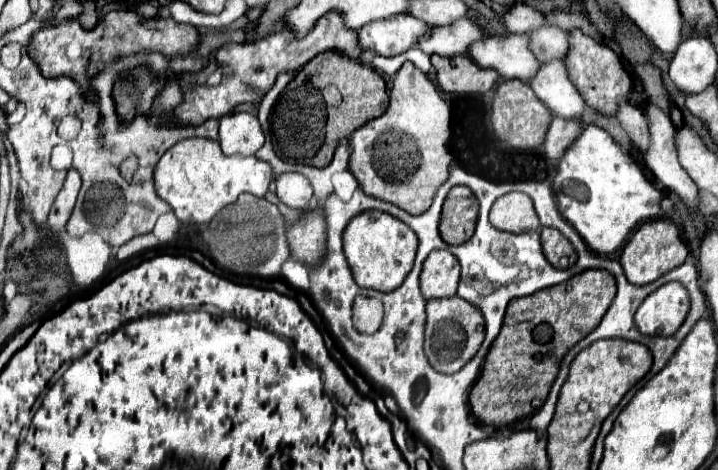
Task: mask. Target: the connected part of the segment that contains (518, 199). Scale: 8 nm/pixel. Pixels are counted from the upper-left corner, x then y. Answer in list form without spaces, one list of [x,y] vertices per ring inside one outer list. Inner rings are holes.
[[[507,193],[499,197],[491,207],[489,221],[493,227],[515,235],[537,231],[541,227],[533,201],[525,193]]]

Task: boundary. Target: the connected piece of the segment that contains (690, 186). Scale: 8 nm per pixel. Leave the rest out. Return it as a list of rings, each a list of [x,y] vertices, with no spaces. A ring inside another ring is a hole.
[[[645,105],[645,117],[647,117],[647,123],[649,123],[649,135],[651,135],[651,141],[649,141],[649,147],[645,151],[645,163],[647,167],[655,173],[655,177],[663,183],[663,187],[667,187],[669,191],[675,191],[683,203],[693,209],[697,207],[699,203],[699,193],[697,193],[697,187],[695,183],[691,181],[691,177],[687,175],[687,171],[679,165],[677,161],[677,151],[675,151],[675,145],[673,145],[673,135],[675,135],[675,127],[669,119],[667,113],[663,113],[657,105]]]

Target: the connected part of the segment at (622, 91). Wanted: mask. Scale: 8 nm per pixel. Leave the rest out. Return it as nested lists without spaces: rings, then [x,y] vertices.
[[[579,29],[569,31],[569,51],[565,57],[565,65],[569,71],[569,79],[571,83],[577,87],[577,91],[581,93],[581,97],[585,99],[585,103],[603,113],[603,115],[617,115],[617,103],[621,99],[627,99],[631,93],[631,79],[625,73],[619,55],[609,49],[603,43],[597,43],[593,37],[581,33]]]

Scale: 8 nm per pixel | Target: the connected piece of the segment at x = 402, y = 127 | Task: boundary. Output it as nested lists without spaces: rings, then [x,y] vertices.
[[[405,63],[393,81],[393,89],[389,91],[391,103],[389,109],[381,115],[365,123],[361,129],[357,129],[349,143],[351,143],[351,161],[349,169],[359,181],[361,189],[377,199],[383,199],[387,203],[393,203],[401,207],[403,211],[411,215],[425,213],[431,207],[431,201],[439,189],[449,177],[449,167],[453,161],[453,155],[449,151],[451,143],[451,103],[447,103],[437,85],[429,79],[427,73],[415,69],[415,65]]]

